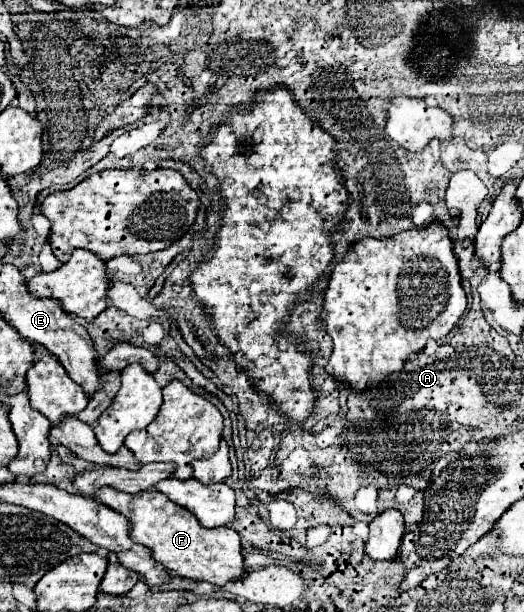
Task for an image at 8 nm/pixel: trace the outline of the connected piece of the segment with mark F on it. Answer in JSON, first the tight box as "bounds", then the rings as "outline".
{"bounds":[96,487,244,585],"outline":[[[104,487],[96,493],[96,499],[108,505],[110,509],[122,513],[130,521],[130,539],[150,549],[152,559],[162,563],[168,571],[180,577],[208,581],[214,585],[226,585],[228,581],[238,581],[244,577],[244,557],[240,535],[230,527],[206,529],[198,519],[186,511],[182,505],[170,501],[164,493],[142,491],[142,493],[124,493],[112,487]]]}

